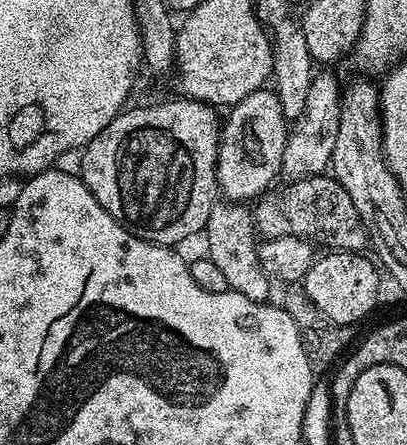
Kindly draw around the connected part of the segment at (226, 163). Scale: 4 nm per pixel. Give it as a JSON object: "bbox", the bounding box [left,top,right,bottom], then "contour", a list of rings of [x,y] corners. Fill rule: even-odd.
{"bbox":[218,89,288,203],"contour":[[[263,89],[254,91],[244,101],[229,108],[230,120],[223,122],[220,127],[220,140],[218,142],[218,190],[223,200],[232,203],[246,203],[257,200],[275,186],[274,178],[282,175],[282,158],[284,145],[288,134],[288,120],[282,111],[282,102],[273,90]]]}

